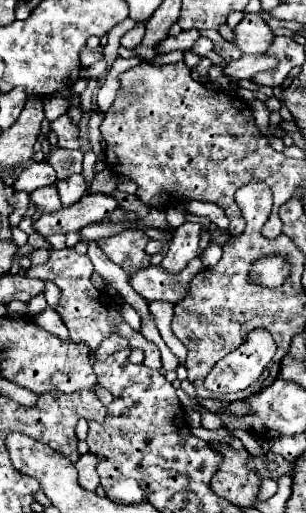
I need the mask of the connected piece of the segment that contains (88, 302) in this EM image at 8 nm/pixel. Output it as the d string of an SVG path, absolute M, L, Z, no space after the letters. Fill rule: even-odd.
M72 249L50 251L50 259L44 265L36 265L26 271L28 277L38 277L44 281L52 279L60 287L62 297L60 297L60 305L56 307L56 311L60 313L64 325L68 327L72 341L84 341L84 343L88 343L88 347L92 347L92 351L96 351L100 347L102 339L106 339L112 333L118 333L130 341L130 347L142 347L142 351L146 351L146 365L150 369L160 369L158 347L154 343L150 343L146 337L142 337L140 333L132 331L130 325L126 325L126 321L122 319L120 307L114 301L110 301L110 295L104 291L98 291L90 283L92 273L94 273L94 267L92 267L88 255L78 255ZM64 297L68 297L66 311L64 311Z

